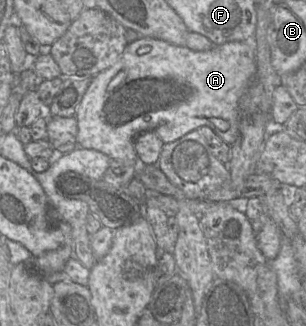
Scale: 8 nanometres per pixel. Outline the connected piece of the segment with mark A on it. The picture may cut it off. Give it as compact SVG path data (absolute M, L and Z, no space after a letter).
M254 36L245 42L214 45L206 51L195 51L157 38L140 37L127 44L114 65L91 78L75 114L77 145L100 151L112 160L135 160L134 140L142 132L155 132L164 143L169 143L201 126L208 126L231 146L239 133L239 100L255 76Z

